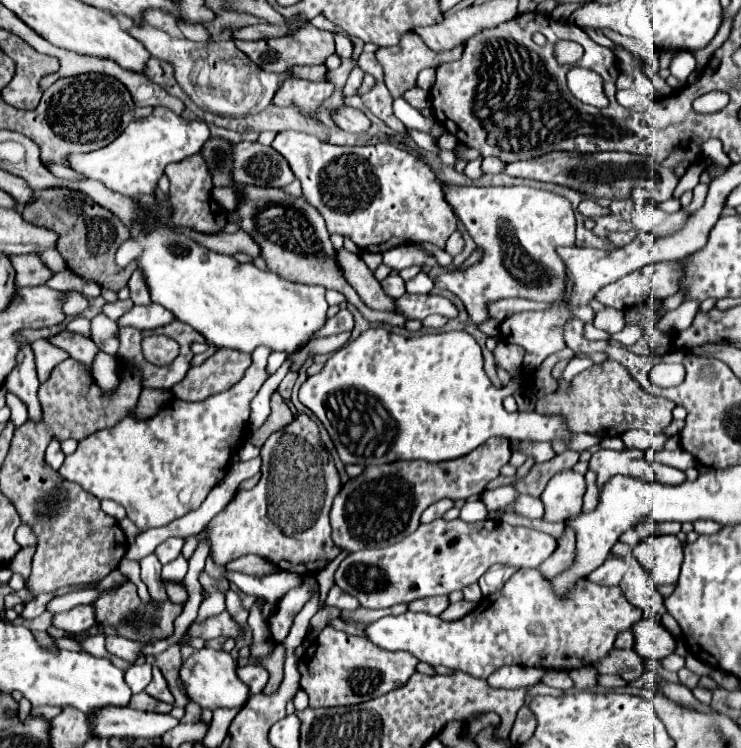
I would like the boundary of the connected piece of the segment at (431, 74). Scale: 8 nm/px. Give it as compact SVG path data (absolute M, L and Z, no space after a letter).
M424 68L424 70L418 74L418 86L420 86L422 90L430 90L434 82L436 82L436 70Z

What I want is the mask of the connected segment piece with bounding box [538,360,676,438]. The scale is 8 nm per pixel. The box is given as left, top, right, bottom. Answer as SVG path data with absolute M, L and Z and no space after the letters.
M606 360L600 366L592 366L576 374L570 382L570 388L560 390L556 396L560 398L546 398L544 404L538 404L538 412L562 414L570 430L590 432L600 438L620 436L630 428L664 434L666 426L672 422L672 410L676 406L668 398L658 398L644 392L644 388L640 388L640 384L636 384L636 380L626 374L626 368L614 360Z

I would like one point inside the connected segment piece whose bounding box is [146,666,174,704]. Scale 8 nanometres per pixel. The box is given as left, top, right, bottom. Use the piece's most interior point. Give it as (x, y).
(157, 688)

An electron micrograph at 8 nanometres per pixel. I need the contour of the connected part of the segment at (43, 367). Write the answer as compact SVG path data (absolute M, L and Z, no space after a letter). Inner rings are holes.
M36 340L32 344L32 350L34 350L34 360L36 360L36 374L38 374L38 380L40 382L46 382L52 368L56 364L60 364L62 360L68 358L68 352L64 352L62 348L50 344L48 340Z

